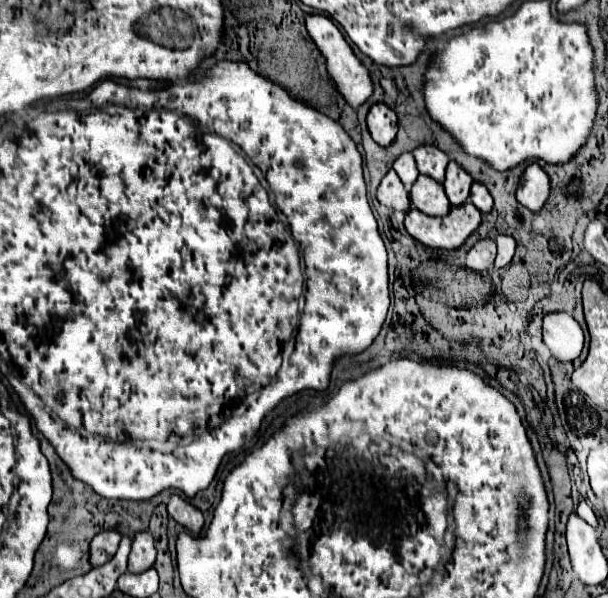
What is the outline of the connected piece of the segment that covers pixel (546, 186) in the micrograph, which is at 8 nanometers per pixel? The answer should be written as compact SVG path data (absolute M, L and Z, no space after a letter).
M529 164L525 168L525 172L521 174L521 180L519 180L519 188L517 188L517 200L529 208L529 210L539 210L545 200L549 198L549 192L551 192L551 178L549 174L537 164Z

